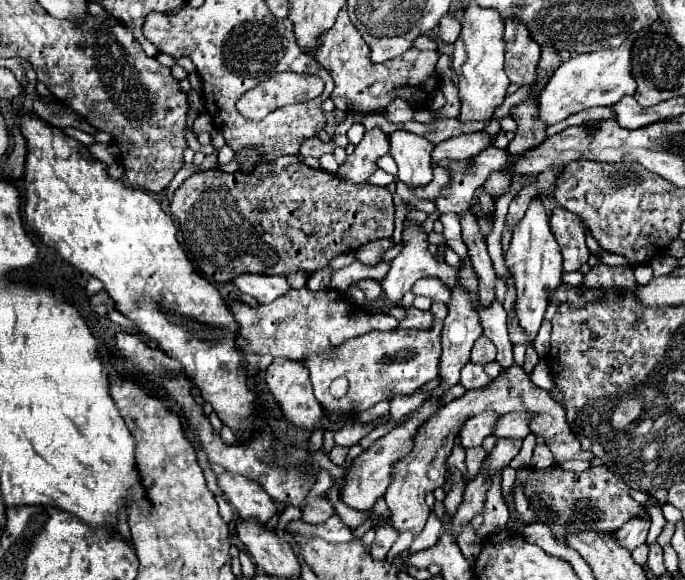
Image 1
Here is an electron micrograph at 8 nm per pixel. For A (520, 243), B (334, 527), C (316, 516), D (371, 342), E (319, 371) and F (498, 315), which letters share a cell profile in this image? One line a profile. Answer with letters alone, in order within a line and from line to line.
A
B
C
D E
F

